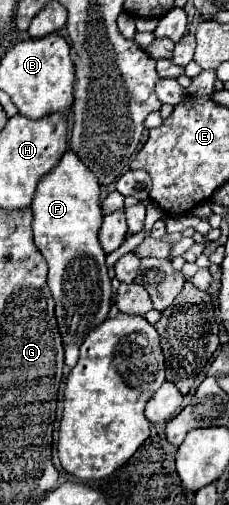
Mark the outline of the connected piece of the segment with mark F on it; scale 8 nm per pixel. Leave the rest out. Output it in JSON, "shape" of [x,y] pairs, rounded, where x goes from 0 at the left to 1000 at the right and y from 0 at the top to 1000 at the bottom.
{"shape":[[[288,299],[262,319],[227,331],[218,343],[175,350],[157,366],[157,382],[131,406],[148,422],[140,438],[140,457],[148,457],[148,485],[166,497],[192,505],[210,521],[210,564],[245,596],[245,632],[262,648],[262,663],[279,679],[323,679],[358,683],[376,663],[463,632],[472,612],[480,612],[480,588],[489,588],[489,568],[480,568],[480,549],[463,533],[463,501],[428,481],[428,457],[445,446],[445,414],[437,414],[437,362],[419,347],[341,315],[323,299]]]}

